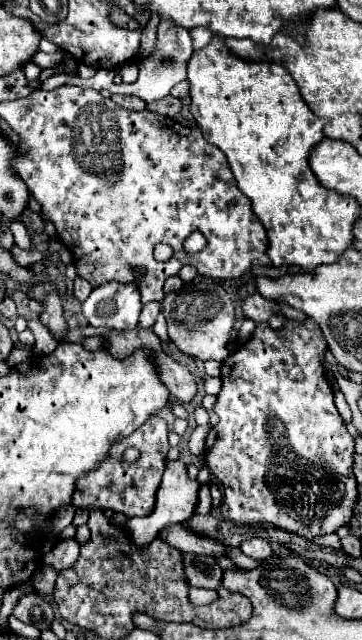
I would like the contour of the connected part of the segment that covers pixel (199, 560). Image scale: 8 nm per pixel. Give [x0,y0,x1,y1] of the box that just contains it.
[183,555,223,589]

